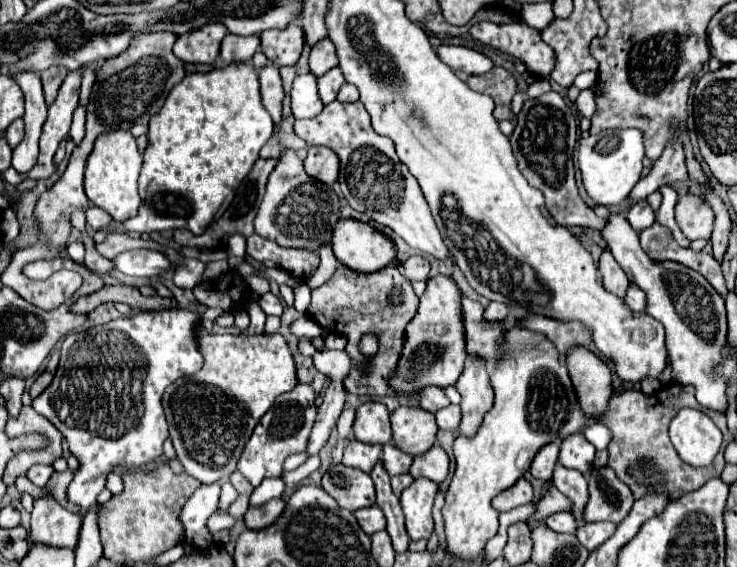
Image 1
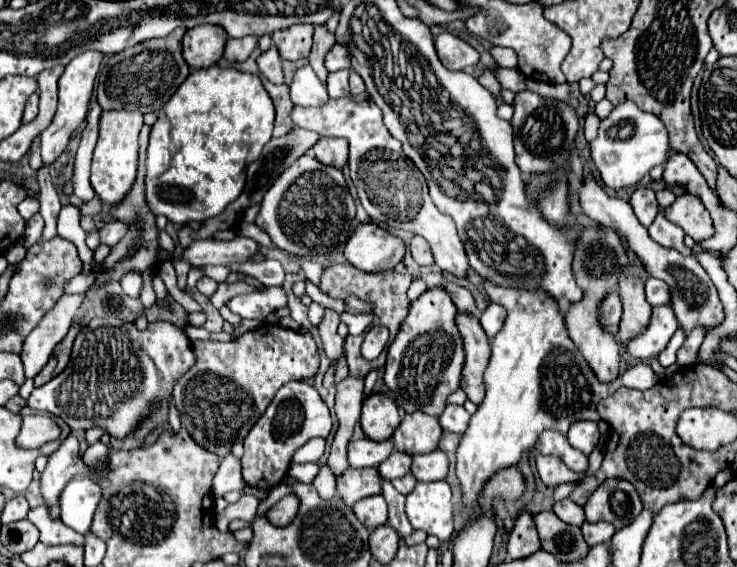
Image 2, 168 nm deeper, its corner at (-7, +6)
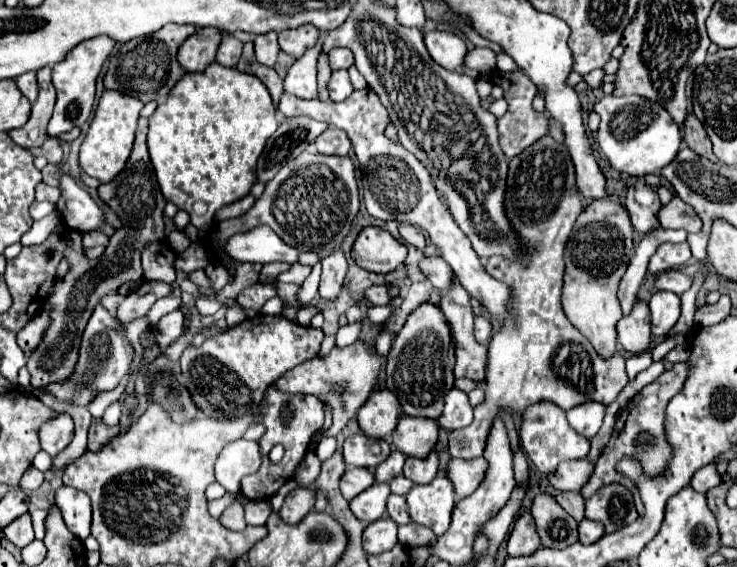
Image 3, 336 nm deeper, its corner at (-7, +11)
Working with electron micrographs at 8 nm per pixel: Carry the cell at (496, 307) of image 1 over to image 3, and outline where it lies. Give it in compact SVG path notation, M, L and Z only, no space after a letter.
M485 316L475 318L475 338L481 344L487 344L491 338L491 320Z

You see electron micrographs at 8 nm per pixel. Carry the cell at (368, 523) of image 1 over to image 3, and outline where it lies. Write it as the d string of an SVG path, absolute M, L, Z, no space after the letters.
M373 484L351 500L351 512L365 522L375 522L385 516L385 502L391 494L389 484Z

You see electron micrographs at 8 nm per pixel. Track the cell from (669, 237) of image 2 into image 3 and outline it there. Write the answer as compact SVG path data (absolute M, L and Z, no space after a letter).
M665 242L653 254L653 258L649 262L649 272L653 272L653 274L665 272L665 270L681 266L681 264L685 264L689 260L691 260L691 250L689 250L687 242L683 242L683 244Z

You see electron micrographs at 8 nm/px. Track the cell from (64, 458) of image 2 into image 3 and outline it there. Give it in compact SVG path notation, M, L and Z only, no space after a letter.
M59 414L55 420L49 420L41 428L41 448L55 458L59 452L63 452L73 436L73 420L69 414Z

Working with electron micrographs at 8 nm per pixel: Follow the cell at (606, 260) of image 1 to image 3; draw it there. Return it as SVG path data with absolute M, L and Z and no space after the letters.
M637 300L633 304L633 310L629 316L623 316L617 322L617 340L621 346L631 354L641 354L649 350L651 332L649 332L649 304L643 300Z

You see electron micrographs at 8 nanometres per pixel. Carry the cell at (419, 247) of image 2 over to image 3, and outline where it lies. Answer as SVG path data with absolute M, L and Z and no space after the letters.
M401 224L401 226L399 226L399 234L401 234L401 238L403 238L407 244L419 248L421 252L425 250L425 246L427 246L427 238L423 236L423 232L421 232L417 226Z

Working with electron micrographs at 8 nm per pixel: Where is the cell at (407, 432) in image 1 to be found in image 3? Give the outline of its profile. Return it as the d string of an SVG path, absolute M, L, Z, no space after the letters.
M403 414L393 430L393 446L405 456L425 458L437 444L439 424L431 418L411 418Z

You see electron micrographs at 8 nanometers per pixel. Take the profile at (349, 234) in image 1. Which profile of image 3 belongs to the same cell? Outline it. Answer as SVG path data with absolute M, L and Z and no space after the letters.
M367 226L359 232L351 254L361 268L377 274L389 274L405 260L407 248L387 230Z

